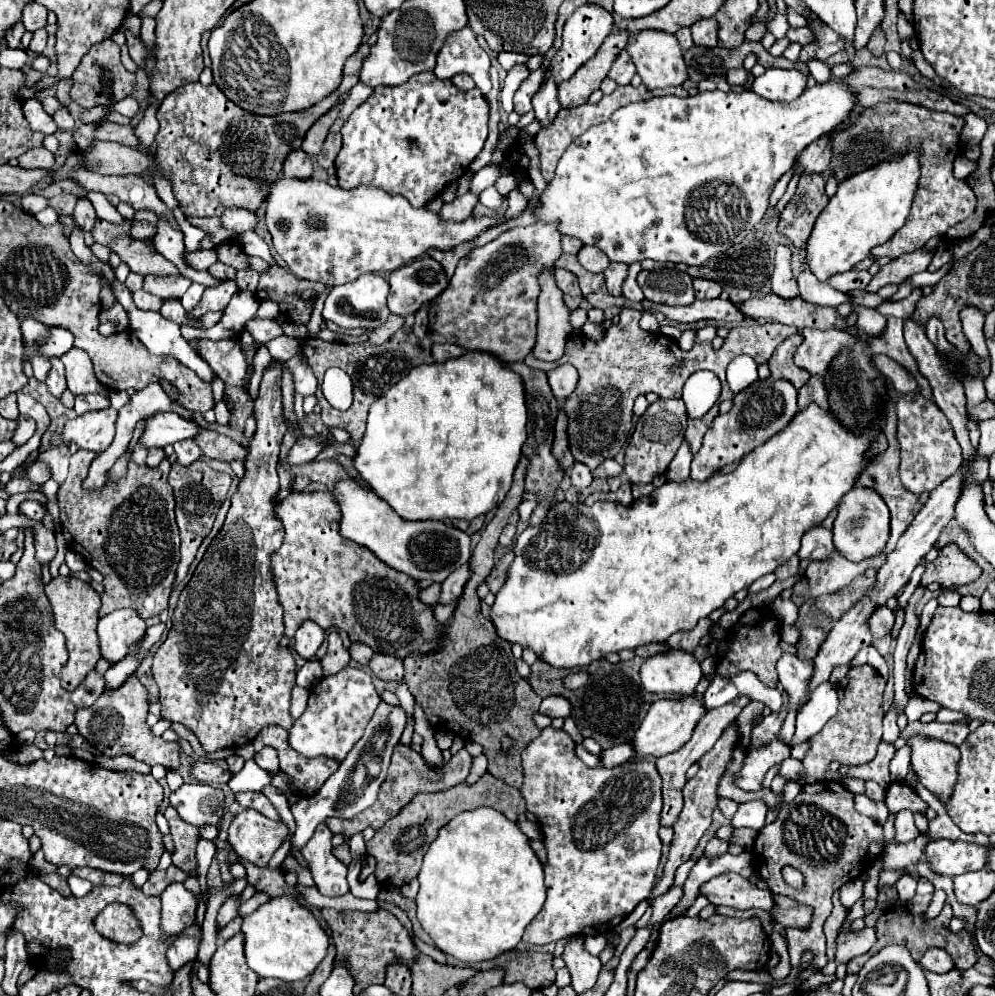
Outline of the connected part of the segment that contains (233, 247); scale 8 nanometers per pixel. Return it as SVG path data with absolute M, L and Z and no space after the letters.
M233 239L233 241L225 241L217 247L217 257L221 263L233 265L235 269L249 269L249 259L251 255L247 255L243 251L243 247Z

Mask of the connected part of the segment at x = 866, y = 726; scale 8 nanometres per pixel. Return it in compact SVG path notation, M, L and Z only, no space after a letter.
M873 665L851 667L845 681L839 683L839 711L833 719L825 723L825 727L811 739L811 749L803 759L805 783L819 783L823 773L827 771L831 761L839 761L841 765L863 765L873 761L877 753L877 745L883 735L883 691L885 677Z

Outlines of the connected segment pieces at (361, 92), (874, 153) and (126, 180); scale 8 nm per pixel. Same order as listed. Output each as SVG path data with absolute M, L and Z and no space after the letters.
M357 83L351 91L349 91L349 95L347 95L347 99L343 101L343 109L341 109L341 113L339 113L339 117L335 119L335 123L331 125L331 133L337 133L341 127L343 127L343 123L347 121L347 117L369 97L373 93L373 89L371 87L367 87L367 85L363 85L363 83Z
M887 101L863 109L859 113L857 123L853 123L851 127L835 135L833 161L825 175L835 171L839 181L875 163L895 157L907 145L921 147L921 179L919 179L917 195L913 199L911 215L907 223L889 241L885 241L885 245L877 245L875 249L871 249L873 257L887 255L891 259L897 259L905 253L921 249L931 237L945 235L949 227L967 219L975 211L975 203L977 203L975 193L965 181L953 177L953 159L961 153L957 143L961 129L963 129L963 117L933 111L923 105Z
M77 169L71 179L79 181L87 191L99 191L103 195L117 195L121 201L129 203L135 211L139 209L151 209L159 219L165 219L173 229L179 229L179 223L175 221L171 209L163 205L159 195L155 193L155 187L147 185L141 177L135 175L121 175L121 177L103 177L85 169Z

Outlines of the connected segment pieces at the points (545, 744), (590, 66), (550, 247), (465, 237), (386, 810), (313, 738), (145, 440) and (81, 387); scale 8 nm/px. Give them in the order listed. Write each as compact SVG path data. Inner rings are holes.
M547 727L541 735L527 745L521 753L525 781L521 793L527 801L527 811L539 817L539 825L545 835L547 863L545 887L547 901L539 911L539 917L527 925L523 943L545 945L569 935L607 935L597 931L613 931L643 899L651 895L657 881L661 861L659 839L659 815L661 815L661 781L653 759L627 761L619 767L587 767L575 755L573 739L555 727Z
M615 29L599 47L597 55L583 63L575 75L563 85L559 85L559 101L561 107L577 107L583 105L593 91L599 89L601 81L607 77L607 71L611 69L615 57L621 53L621 49L627 45L629 35L623 33L623 29Z
M559 221L513 227L501 233L491 243L473 249L469 255L459 259L459 265L449 281L449 287L431 303L435 321L427 331L429 341L453 343L467 351L489 351L505 363L525 361L525 357L533 351L537 337L537 295L539 295L537 271L543 267L553 269L553 263L559 255L561 255Z
M277 177L265 203L265 223L273 237L273 247L291 273L325 283L327 287L345 285L363 273L395 271L431 247L451 249L477 237L485 227L505 221L503 217L499 221L491 217L467 217L461 223L443 223L437 213L425 207L415 209L401 195L389 195L371 185L341 189L313 177Z
M399 743L395 747L395 753L391 757L391 763L389 763L389 771L387 771L387 777L381 785L381 793L379 793L379 799L377 803L367 809L363 815L357 815L355 819L335 819L335 817L329 817L325 819L327 827L333 831L333 833L341 833L345 835L345 839L351 839L355 833L361 833L365 831L367 827L371 827L373 831L379 831L391 817L395 817L399 813L401 807L405 807L417 793L425 793L425 791L443 791L443 789L449 789L461 781L465 781L465 777L469 775L469 767L471 767L471 755L467 753L467 749L461 749L457 751L449 761L445 761L441 767L431 767L425 763L423 755L417 753L413 747L409 745L403 745Z
M345 667L335 677L321 679L319 685L311 689L309 705L289 730L289 744L307 757L327 755L339 761L353 749L353 745L363 737L363 731L373 717L381 697L373 687L371 675L357 667Z
M159 411L147 417L143 423L145 423L145 429L137 443L143 445L145 449L165 447L165 445L183 441L187 437L195 437L199 429L195 421L187 421L173 411Z
M73 347L61 357L61 361L67 371L67 389L73 395L85 393L109 395L109 389L97 381L93 373L93 363L85 351Z

